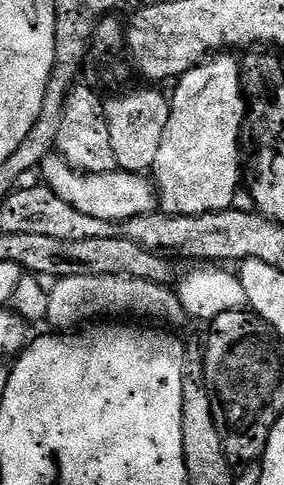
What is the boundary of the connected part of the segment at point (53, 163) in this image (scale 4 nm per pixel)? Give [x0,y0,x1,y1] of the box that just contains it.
[42,152,157,224]

